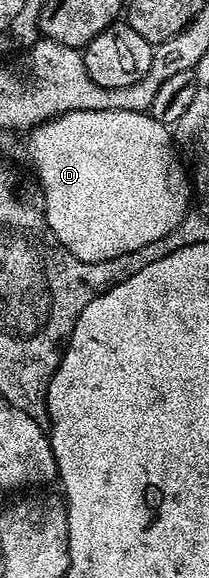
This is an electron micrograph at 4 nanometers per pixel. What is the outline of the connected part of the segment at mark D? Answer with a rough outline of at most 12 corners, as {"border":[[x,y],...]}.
{"border":[[148,112],[28,130],[45,221],[99,263],[175,231],[191,177]]}

